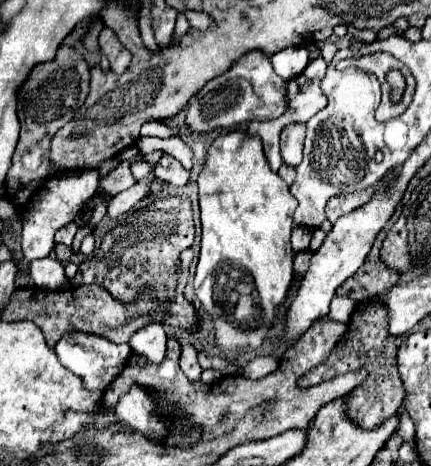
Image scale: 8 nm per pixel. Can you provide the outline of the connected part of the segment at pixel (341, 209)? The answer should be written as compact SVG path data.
M368 188L368 190L360 190L356 194L340 194L340 196L334 196L328 200L328 206L326 206L326 218L330 222L336 222L340 216L364 206L374 194L374 188Z

